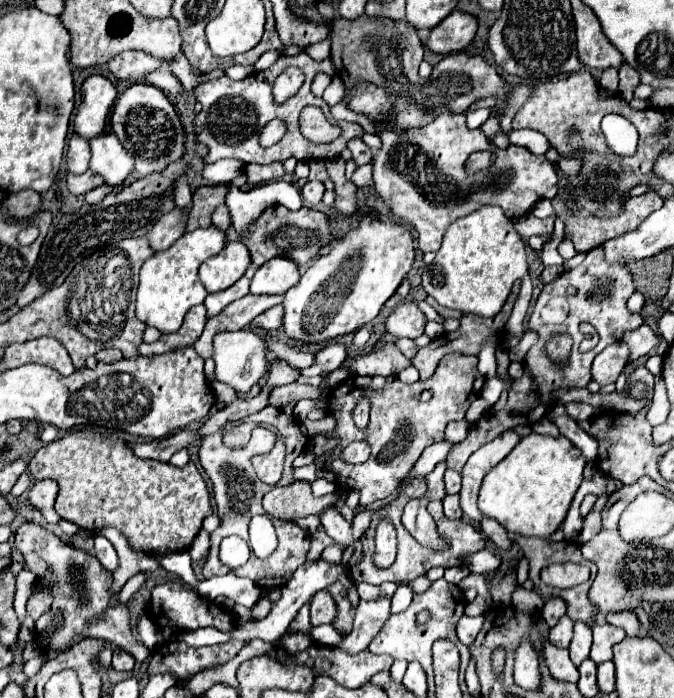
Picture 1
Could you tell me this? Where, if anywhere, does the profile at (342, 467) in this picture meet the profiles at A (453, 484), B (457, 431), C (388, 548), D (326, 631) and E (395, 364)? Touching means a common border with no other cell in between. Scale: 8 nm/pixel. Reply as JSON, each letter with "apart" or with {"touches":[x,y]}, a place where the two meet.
{"A":"apart","B":{"touches":[448,423]},"C":"apart","D":"apart","E":{"touches":[374,374]}}

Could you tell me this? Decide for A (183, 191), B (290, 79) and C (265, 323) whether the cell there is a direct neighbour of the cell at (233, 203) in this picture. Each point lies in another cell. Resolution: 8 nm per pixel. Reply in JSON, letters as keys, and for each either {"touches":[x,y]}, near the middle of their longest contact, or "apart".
{"A":"apart","B":"apart","C":"apart"}

